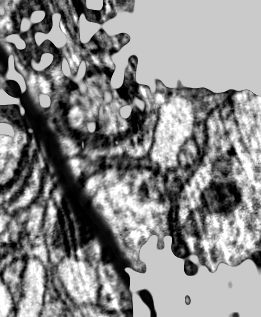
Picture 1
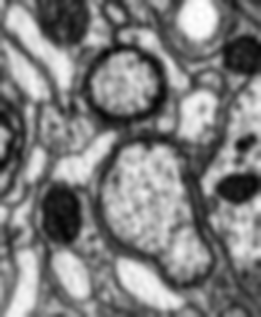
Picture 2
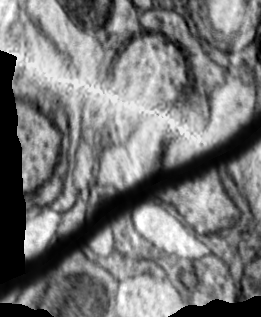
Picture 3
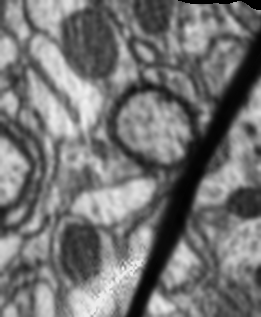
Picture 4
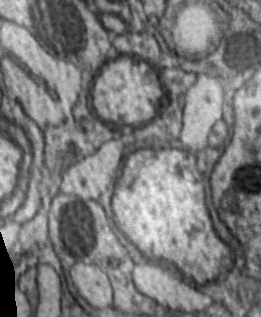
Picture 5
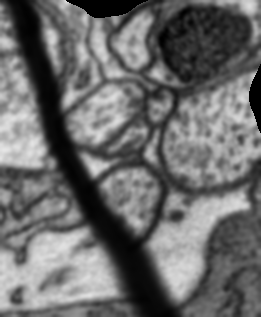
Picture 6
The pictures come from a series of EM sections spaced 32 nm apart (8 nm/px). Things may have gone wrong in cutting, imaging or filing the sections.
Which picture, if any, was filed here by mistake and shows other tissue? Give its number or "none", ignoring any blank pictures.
6

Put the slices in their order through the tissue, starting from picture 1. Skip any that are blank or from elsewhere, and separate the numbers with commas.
1, 5, 4, 3, 2

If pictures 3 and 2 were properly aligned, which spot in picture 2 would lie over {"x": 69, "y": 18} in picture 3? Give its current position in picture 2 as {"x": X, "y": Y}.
{"x": 44, "y": 34}

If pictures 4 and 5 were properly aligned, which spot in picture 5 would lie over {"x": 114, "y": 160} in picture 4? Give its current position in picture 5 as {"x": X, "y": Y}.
{"x": 92, "y": 130}

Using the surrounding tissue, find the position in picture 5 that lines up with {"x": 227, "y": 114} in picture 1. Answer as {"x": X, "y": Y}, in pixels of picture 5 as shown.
{"x": 253, "y": 93}

